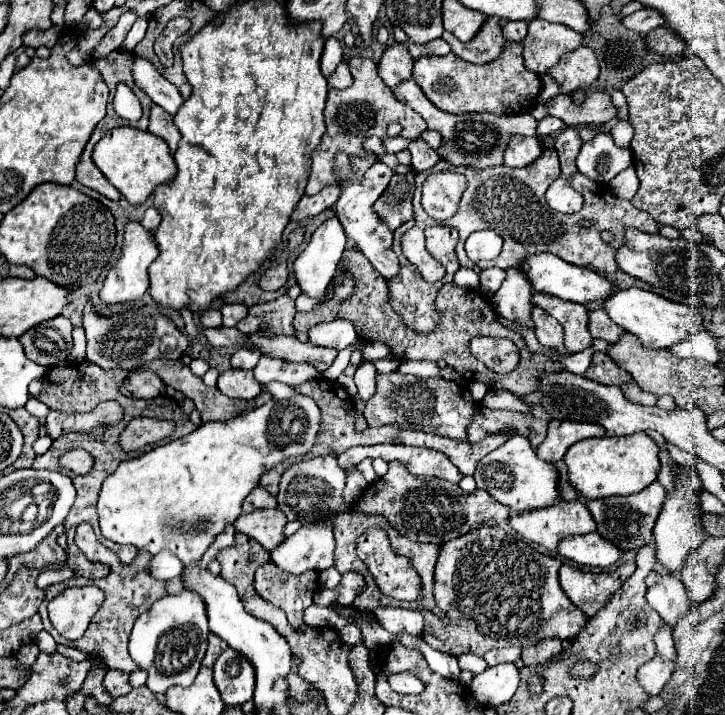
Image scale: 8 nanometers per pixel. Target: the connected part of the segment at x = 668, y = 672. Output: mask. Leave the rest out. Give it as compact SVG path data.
M668 625L660 629L656 635L656 657L640 667L638 681L644 685L648 695L658 695L662 687L668 683L676 669L676 647L672 639L672 631Z

